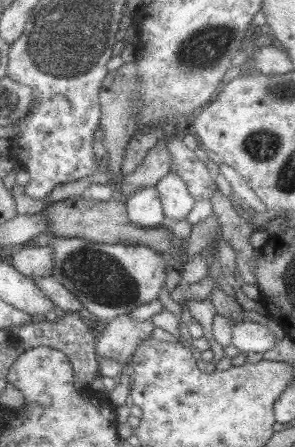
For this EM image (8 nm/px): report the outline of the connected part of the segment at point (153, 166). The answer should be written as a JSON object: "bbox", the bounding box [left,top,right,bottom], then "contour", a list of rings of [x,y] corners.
{"bbox":[121,140,171,201],"contour":[[[158,140],[132,173],[122,175],[121,201],[125,201],[127,195],[136,188],[154,186],[171,171],[171,155],[165,143],[166,140]]]}

